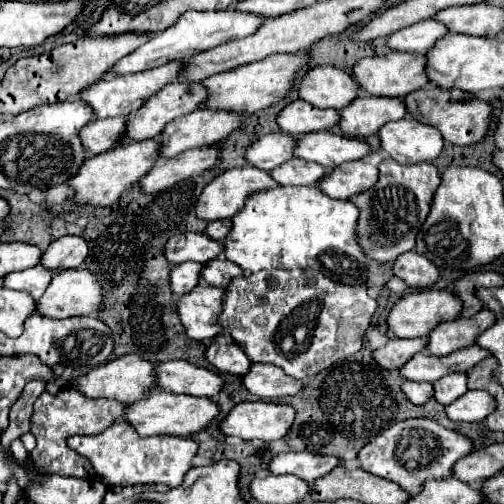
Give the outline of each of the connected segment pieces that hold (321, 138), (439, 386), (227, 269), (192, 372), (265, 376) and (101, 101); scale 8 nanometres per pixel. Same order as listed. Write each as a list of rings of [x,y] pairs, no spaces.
[[[315,131],[303,133],[295,139],[293,155],[333,169],[345,161],[361,159],[369,153],[369,145],[359,139],[351,139],[333,131]]]
[[[449,373],[441,379],[437,379],[433,383],[435,389],[435,399],[441,405],[449,405],[453,403],[457,397],[461,397],[467,391],[467,383],[465,383],[465,373]]]
[[[217,257],[217,259],[203,263],[203,269],[199,273],[199,281],[213,285],[213,287],[225,287],[229,283],[229,279],[233,279],[237,275],[243,275],[241,267],[229,263],[223,257]]]
[[[163,361],[155,367],[155,387],[171,393],[185,393],[193,397],[215,397],[223,379],[203,367],[195,367],[187,361]]]
[[[253,363],[251,369],[241,377],[241,385],[251,395],[257,395],[261,399],[277,399],[295,395],[303,383],[289,379],[289,375],[285,375],[279,367]]]
[[[177,61],[177,63],[167,63],[167,65],[161,65],[161,67],[143,71],[143,73],[133,73],[133,75],[123,75],[123,77],[113,77],[113,79],[101,79],[101,81],[89,85],[87,89],[83,89],[79,93],[79,99],[93,109],[97,119],[119,117],[119,115],[125,117],[125,115],[137,111],[137,107],[141,107],[141,103],[145,99],[149,99],[149,95],[155,95],[161,87],[165,87],[165,83],[175,81],[181,65],[183,63]]]

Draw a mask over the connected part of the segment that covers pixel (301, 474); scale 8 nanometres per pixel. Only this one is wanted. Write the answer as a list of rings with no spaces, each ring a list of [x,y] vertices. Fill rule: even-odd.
[[[279,453],[269,461],[269,471],[273,475],[295,475],[307,483],[319,479],[339,465],[339,459],[333,455],[313,455],[313,453]]]

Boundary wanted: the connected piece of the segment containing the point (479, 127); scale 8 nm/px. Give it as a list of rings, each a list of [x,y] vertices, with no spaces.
[[[437,87],[437,97],[435,97],[435,89],[417,89],[409,95],[403,97],[403,103],[407,107],[407,113],[421,121],[427,123],[431,127],[435,127],[443,139],[451,145],[471,145],[479,139],[483,139],[485,131],[487,131],[487,123],[489,123],[489,115],[491,115],[491,107],[487,101],[481,101],[465,91],[459,89],[441,89]]]

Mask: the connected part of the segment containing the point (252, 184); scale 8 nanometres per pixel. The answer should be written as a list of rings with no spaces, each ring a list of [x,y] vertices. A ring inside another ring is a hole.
[[[249,165],[227,169],[205,185],[195,205],[195,215],[203,221],[231,219],[249,193],[271,187],[277,187],[277,183],[267,175],[267,171]]]

